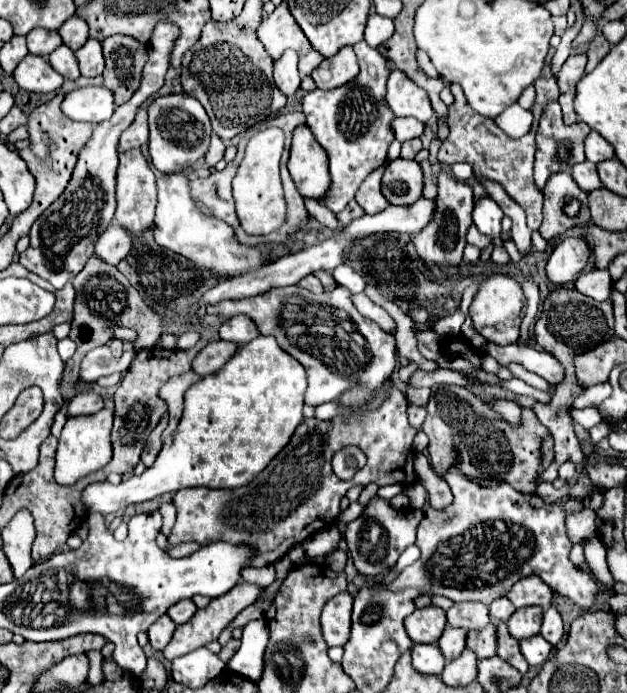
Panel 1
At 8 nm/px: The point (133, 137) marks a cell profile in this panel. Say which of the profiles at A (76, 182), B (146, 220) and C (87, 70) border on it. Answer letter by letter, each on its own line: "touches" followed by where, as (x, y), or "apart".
A: touches (128, 127)
B: touches (130, 149)
C: apart

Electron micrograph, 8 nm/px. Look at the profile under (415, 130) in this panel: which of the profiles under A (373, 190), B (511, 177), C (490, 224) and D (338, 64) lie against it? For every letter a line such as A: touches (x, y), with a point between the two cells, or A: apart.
A: apart
B: apart
C: apart
D: apart

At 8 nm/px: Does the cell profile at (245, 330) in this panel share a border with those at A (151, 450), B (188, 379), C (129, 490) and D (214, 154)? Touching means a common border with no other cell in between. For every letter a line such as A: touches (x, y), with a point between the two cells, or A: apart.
A: apart
B: apart
C: touches (250, 341)
D: apart

